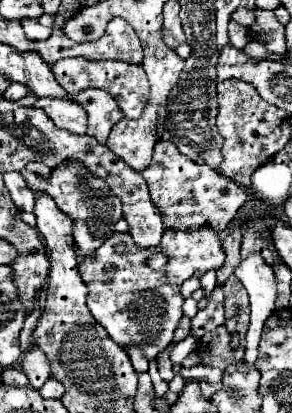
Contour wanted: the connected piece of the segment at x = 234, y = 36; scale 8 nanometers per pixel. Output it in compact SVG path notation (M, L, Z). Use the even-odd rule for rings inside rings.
M231 20L228 25L228 35L230 43L237 49L243 49L252 39L240 39L244 33L243 28L239 26L235 21Z

